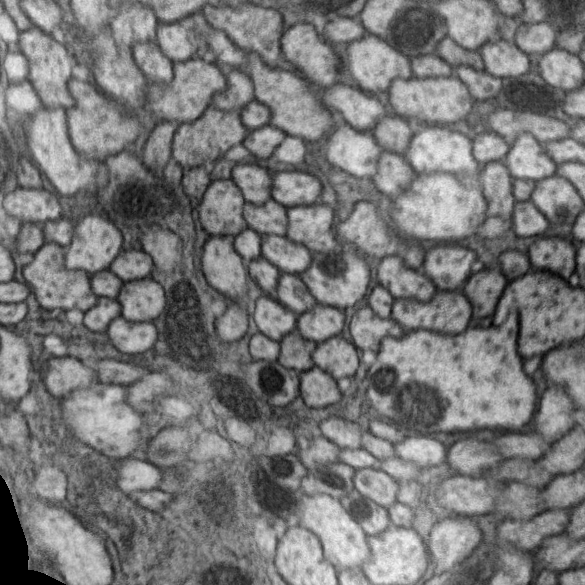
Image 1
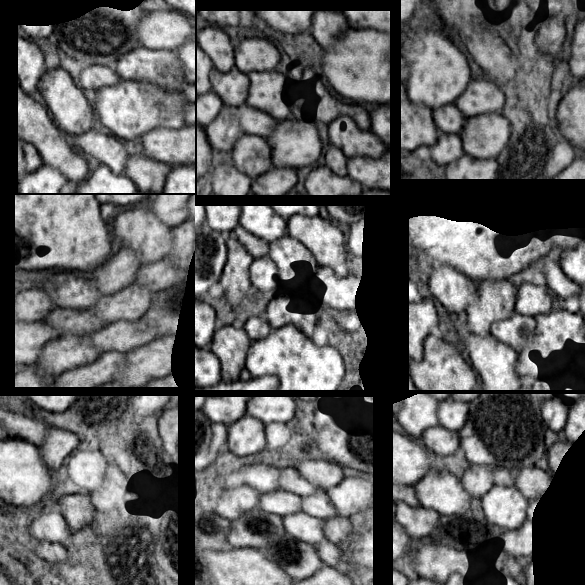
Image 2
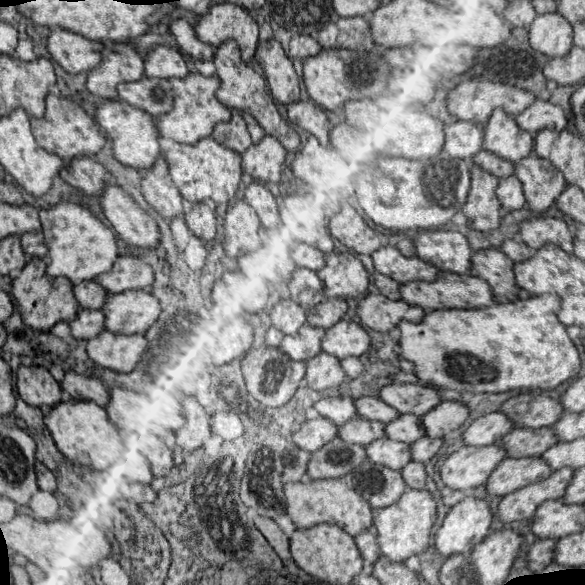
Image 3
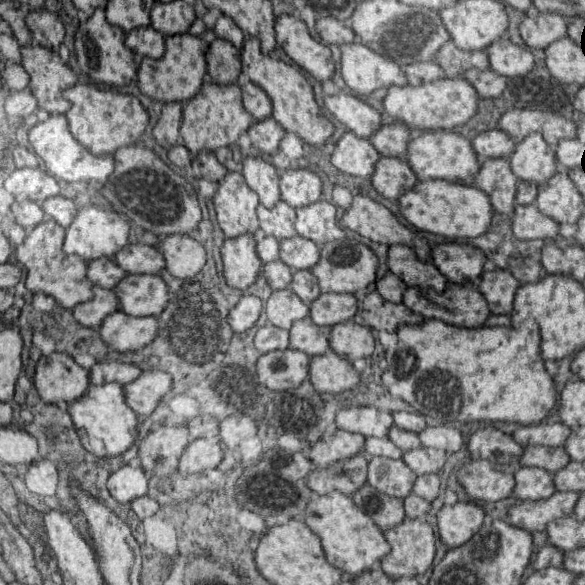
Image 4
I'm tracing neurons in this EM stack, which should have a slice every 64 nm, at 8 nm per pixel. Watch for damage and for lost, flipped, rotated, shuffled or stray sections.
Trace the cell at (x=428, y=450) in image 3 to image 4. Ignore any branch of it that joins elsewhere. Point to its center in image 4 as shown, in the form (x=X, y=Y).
(x=428, y=487)

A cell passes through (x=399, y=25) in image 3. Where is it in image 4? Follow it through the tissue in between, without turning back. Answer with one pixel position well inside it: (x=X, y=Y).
(x=476, y=22)

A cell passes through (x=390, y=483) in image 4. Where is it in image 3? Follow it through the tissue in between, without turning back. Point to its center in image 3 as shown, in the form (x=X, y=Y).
(x=394, y=455)

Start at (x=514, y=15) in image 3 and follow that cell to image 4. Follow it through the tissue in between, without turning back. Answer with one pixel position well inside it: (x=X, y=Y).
(x=539, y=33)

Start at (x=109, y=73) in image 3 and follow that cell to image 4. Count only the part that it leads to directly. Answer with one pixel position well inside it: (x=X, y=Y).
(x=130, y=7)

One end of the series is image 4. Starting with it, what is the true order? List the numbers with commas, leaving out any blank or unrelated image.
4, 1, 2, 3

